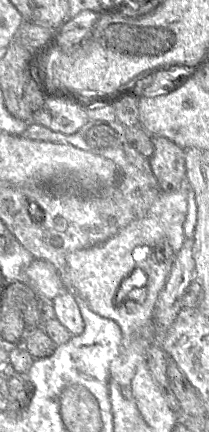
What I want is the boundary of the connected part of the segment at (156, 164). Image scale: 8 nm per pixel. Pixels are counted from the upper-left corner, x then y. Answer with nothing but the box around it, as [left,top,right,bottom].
[151,136,186,192]

